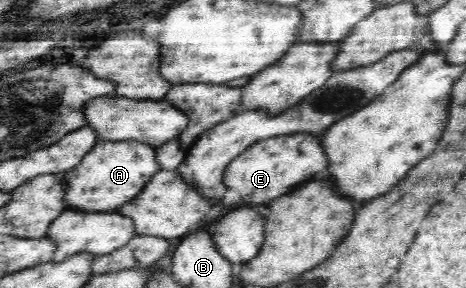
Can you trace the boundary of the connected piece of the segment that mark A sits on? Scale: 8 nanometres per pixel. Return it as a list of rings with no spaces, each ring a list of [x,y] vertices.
[[[99,139],[85,154],[84,160],[62,176],[62,180],[66,182],[62,199],[69,210],[116,212],[121,204],[131,201],[160,169],[154,147],[136,140],[129,142]]]

